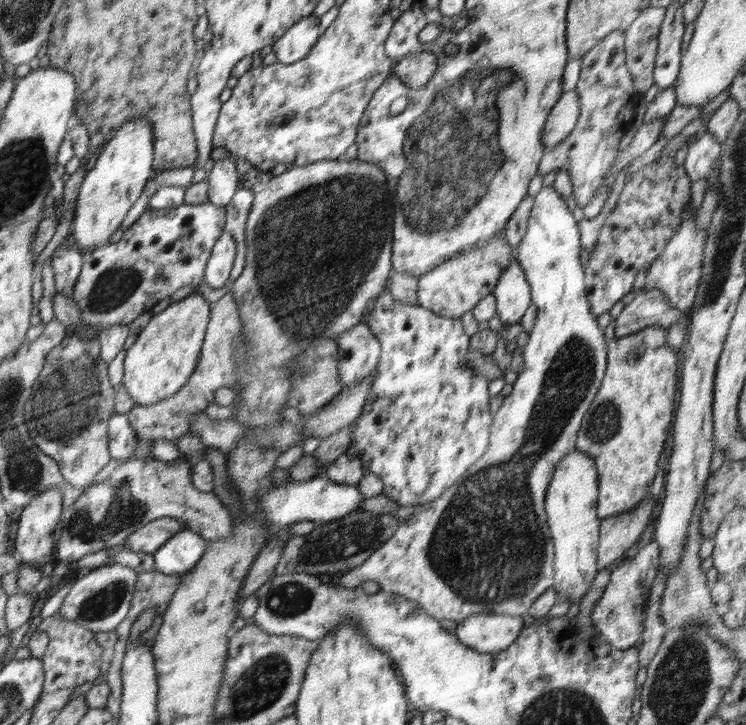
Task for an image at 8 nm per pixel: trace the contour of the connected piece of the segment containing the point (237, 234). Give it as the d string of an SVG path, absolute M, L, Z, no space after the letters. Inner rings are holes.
M238 186L230 204L226 205L226 220L223 232L230 232L236 240L236 256L233 267L225 287L230 288L240 276L246 262L246 222L252 202L254 200L252 189Z

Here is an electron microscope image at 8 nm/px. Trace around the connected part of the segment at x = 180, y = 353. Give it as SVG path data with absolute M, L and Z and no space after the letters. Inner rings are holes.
M192 293L178 302L172 302L165 310L154 314L138 333L135 343L126 350L123 385L136 405L156 404L174 396L194 372L210 318L210 304L200 293Z

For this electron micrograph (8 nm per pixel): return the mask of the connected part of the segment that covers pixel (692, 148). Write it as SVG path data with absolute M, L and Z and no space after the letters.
M704 131L688 146L688 153L683 164L686 174L692 182L707 178L717 166L721 144L712 134Z

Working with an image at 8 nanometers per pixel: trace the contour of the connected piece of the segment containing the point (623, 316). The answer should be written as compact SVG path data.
M638 289L636 296L631 303L627 304L620 315L615 320L615 336L623 337L634 332L638 332L643 328L660 325L663 327L669 327L678 318L688 318L692 314L692 308L684 313L678 312L678 310L671 307L671 302L667 300L666 295L662 293L662 289Z

